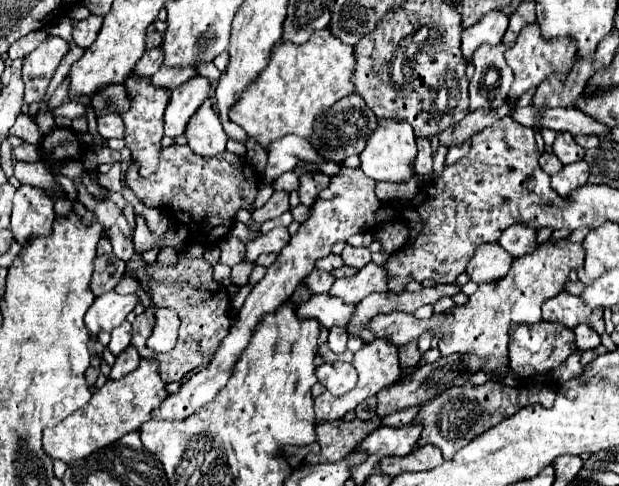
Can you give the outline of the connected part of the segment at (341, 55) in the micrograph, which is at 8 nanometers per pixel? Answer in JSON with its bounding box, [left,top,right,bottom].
[229,30,353,148]

